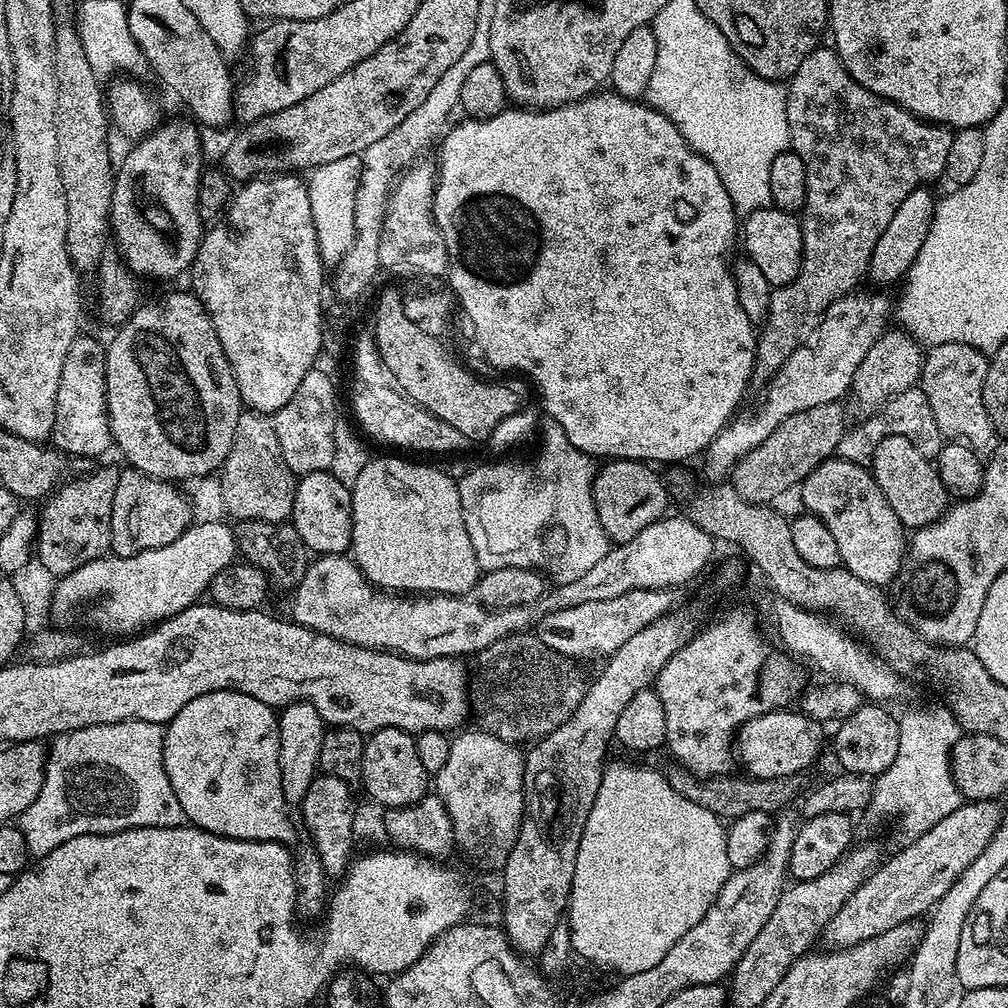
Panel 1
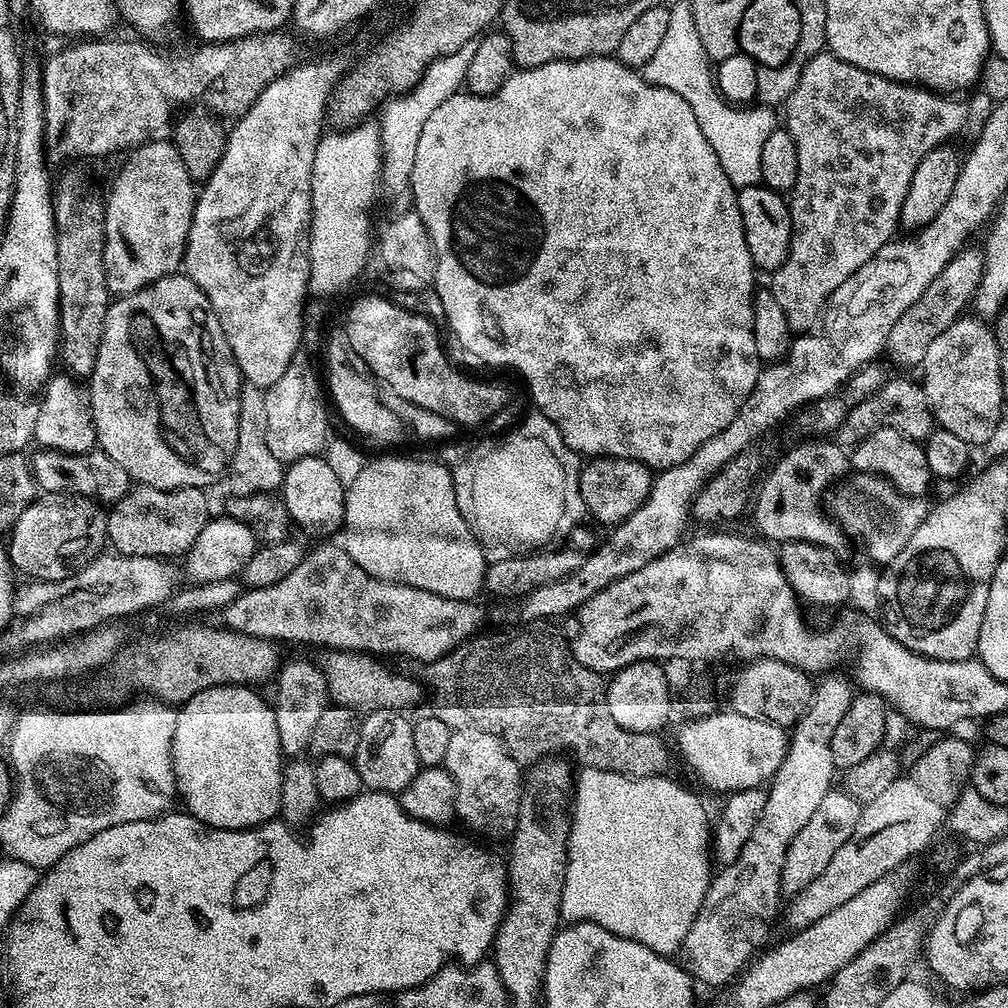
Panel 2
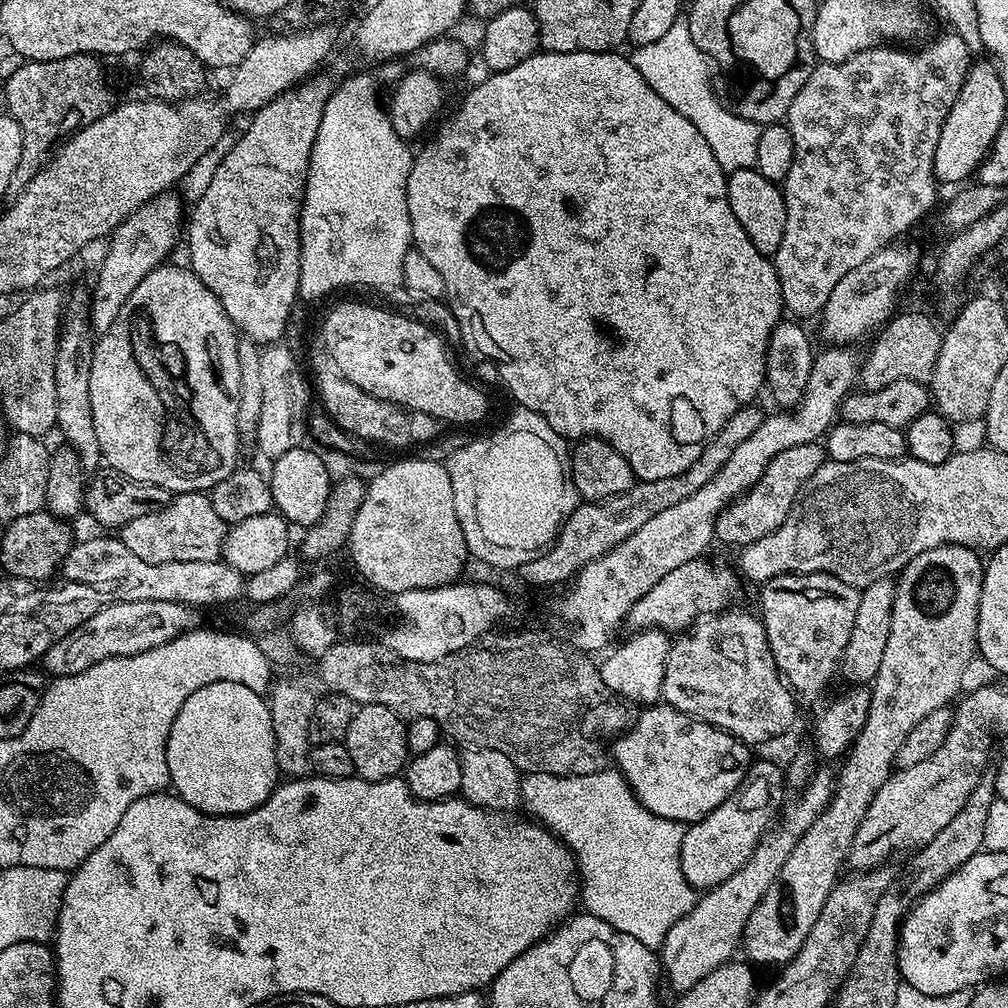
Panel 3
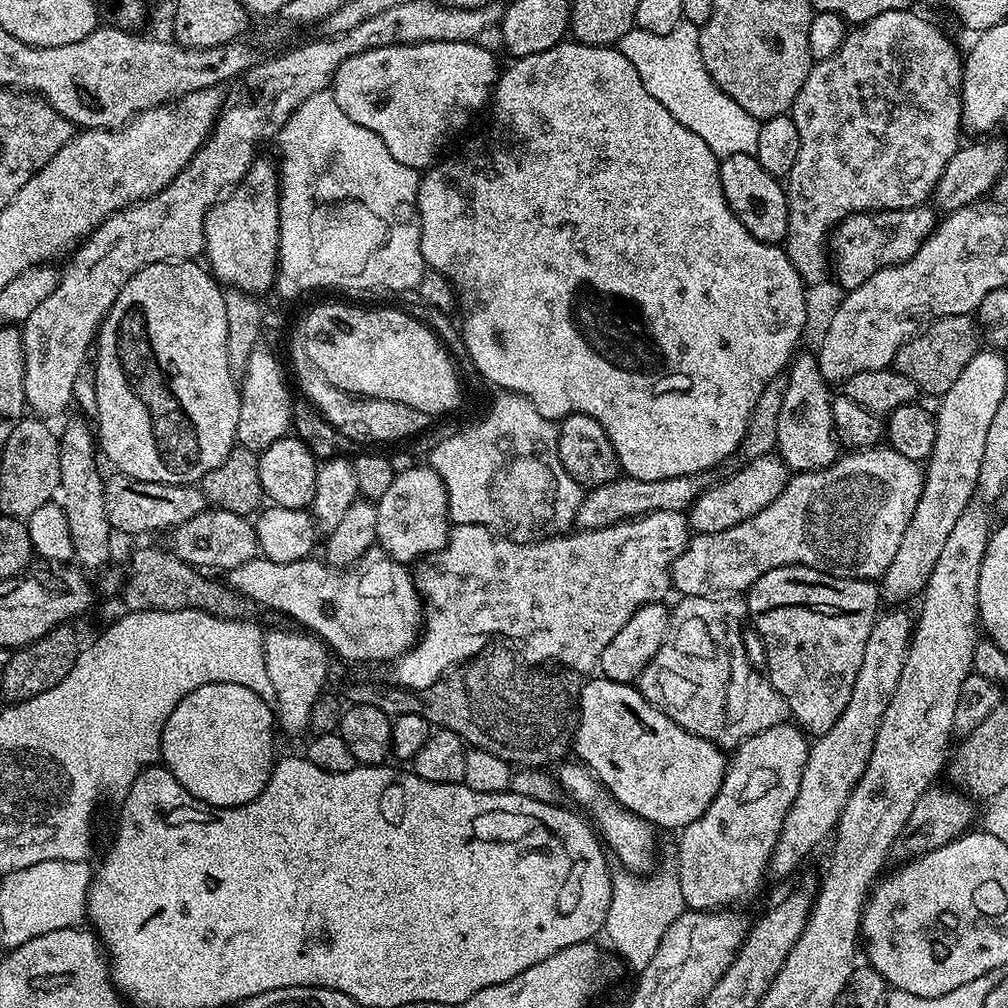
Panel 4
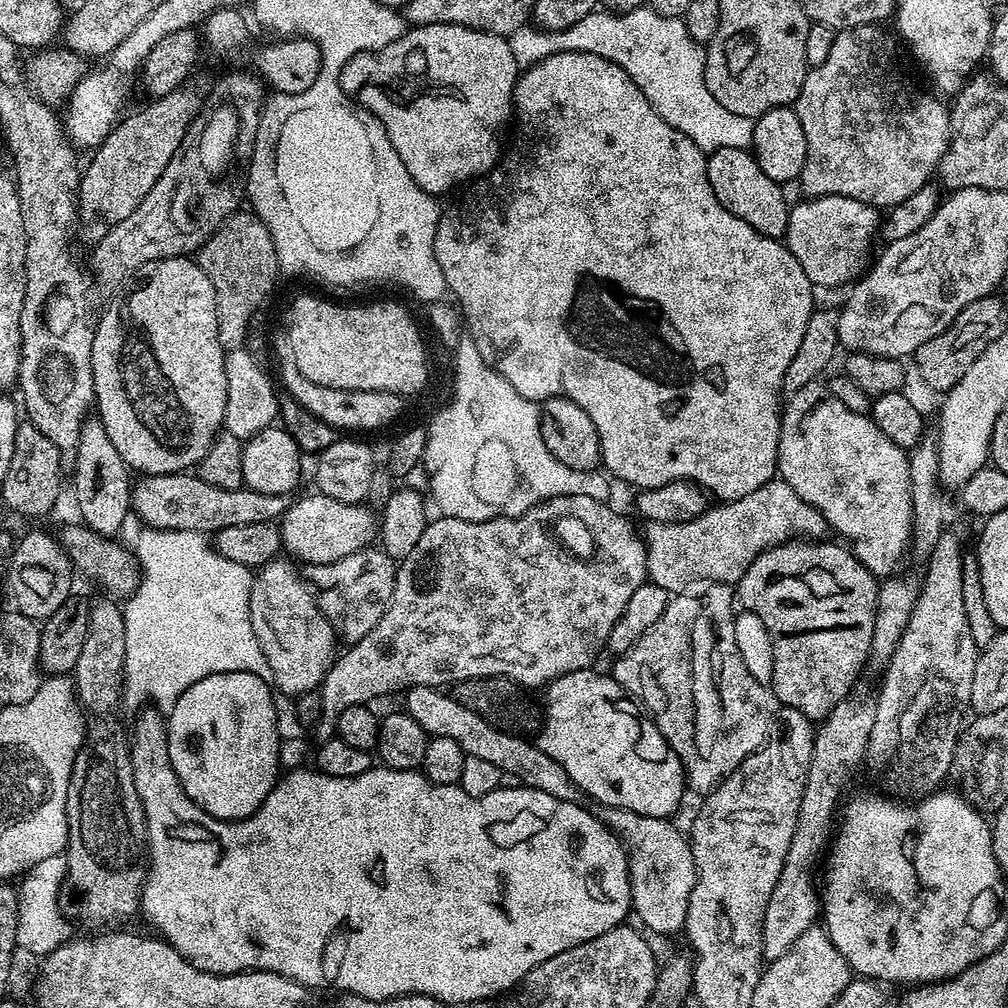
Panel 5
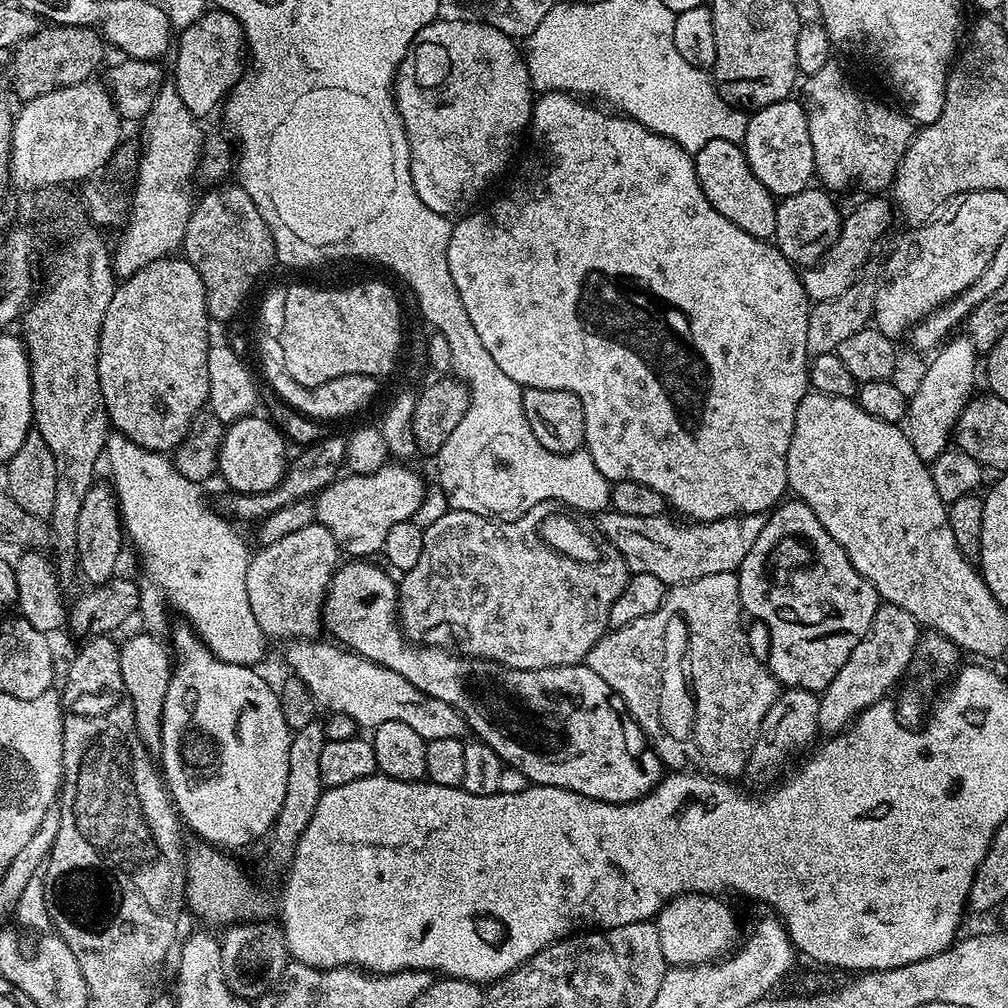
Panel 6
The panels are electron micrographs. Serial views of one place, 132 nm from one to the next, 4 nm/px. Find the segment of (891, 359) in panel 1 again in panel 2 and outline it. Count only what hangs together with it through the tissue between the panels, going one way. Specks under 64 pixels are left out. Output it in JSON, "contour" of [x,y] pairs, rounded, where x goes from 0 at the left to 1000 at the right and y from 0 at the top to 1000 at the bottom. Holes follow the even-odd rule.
{"contour":[[[971,245],[953,246],[948,255],[937,265],[935,272],[931,272],[931,276],[927,276],[927,280],[919,284],[919,292],[915,292],[915,296],[911,296],[911,300],[907,300],[907,304],[903,304],[903,308],[899,308],[899,312],[895,312],[891,319],[887,319],[881,332],[879,353],[897,365],[905,365],[908,361],[909,364],[916,362],[919,343],[923,343],[923,339],[927,339],[927,335],[931,335],[931,331],[935,331],[938,323],[957,313],[959,306],[956,305],[965,301],[975,275],[975,249]]]}

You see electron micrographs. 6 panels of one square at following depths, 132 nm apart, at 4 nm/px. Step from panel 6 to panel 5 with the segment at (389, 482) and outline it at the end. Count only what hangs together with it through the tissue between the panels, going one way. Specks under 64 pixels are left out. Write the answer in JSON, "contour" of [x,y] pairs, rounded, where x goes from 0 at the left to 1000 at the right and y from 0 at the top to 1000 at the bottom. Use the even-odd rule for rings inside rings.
{"contour":[[[314,488],[309,491],[292,496],[279,512],[279,543],[287,553],[297,559],[304,558],[306,562],[330,560],[349,549],[357,548],[370,537],[373,516],[364,503],[335,498]]]}

